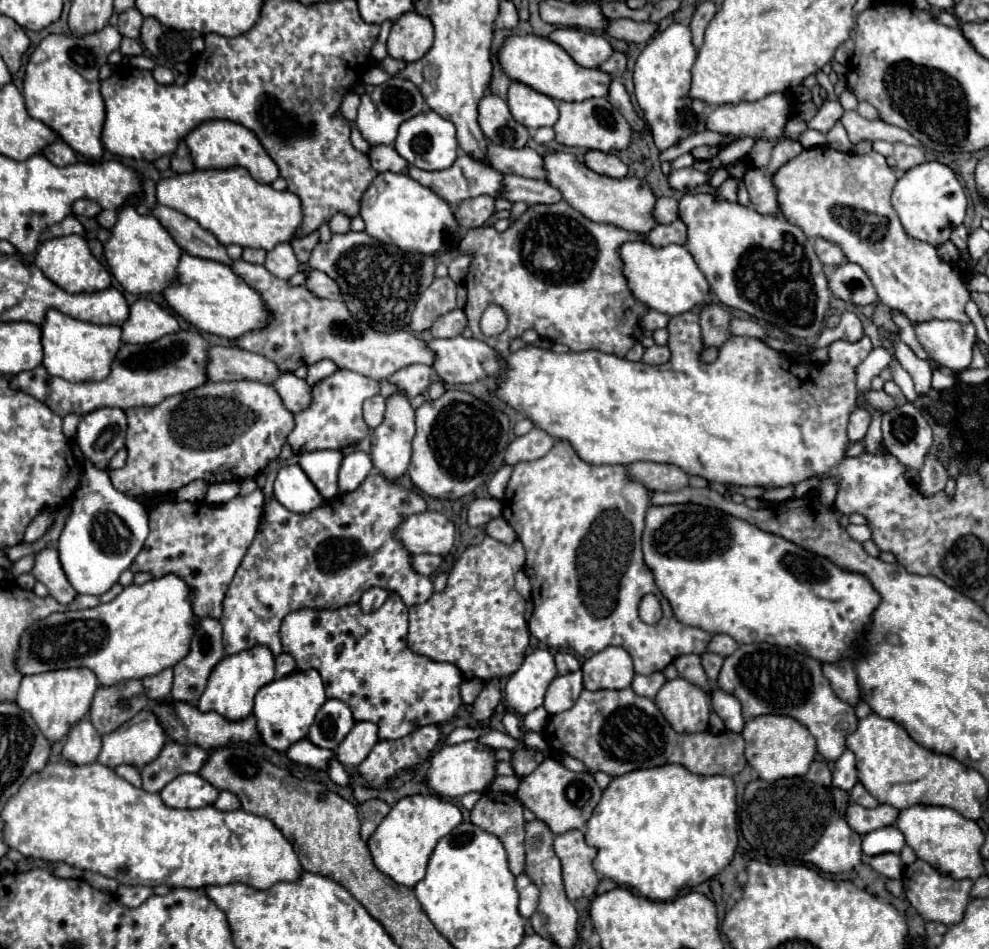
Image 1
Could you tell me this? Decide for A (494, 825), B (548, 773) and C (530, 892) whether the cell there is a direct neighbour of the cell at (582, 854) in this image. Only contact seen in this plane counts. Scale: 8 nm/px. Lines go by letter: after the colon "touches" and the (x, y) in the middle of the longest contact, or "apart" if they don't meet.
A: apart
B: touches (570, 830)
C: apart

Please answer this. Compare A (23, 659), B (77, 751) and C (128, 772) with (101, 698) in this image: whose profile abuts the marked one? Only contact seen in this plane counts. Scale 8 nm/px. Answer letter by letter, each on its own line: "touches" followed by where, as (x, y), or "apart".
A: touches (120, 681)
B: touches (93, 725)
C: apart

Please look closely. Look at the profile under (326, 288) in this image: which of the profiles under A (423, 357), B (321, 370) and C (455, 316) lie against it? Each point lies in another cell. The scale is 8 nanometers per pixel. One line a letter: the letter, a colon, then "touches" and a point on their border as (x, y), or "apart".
A: touches (318, 295)
B: apart
C: apart

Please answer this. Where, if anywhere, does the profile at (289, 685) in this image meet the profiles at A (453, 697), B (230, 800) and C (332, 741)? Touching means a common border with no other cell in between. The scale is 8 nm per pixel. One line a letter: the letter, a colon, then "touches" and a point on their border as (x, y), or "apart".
A: touches (319, 675)
B: apart
C: touches (315, 716)

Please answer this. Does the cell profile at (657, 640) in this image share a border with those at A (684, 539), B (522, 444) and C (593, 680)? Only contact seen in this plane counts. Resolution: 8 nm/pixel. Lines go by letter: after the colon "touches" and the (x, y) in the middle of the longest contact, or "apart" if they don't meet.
A: touches (658, 587)
B: touches (535, 459)
C: touches (619, 647)

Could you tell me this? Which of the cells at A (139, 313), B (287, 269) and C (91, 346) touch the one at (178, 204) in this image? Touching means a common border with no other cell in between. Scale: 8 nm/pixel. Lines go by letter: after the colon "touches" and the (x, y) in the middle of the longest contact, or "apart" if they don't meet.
A: apart
B: touches (278, 243)
C: apart

